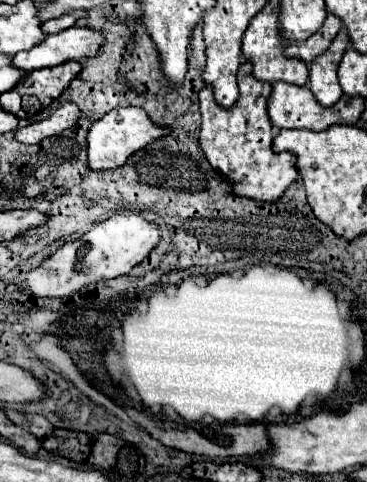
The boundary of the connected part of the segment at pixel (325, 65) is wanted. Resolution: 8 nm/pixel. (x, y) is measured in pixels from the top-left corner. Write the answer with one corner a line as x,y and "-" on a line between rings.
341,29
337,37
333,39
333,43
329,45
329,49
323,55
317,55
309,67
311,71
309,89
315,95
315,99
325,107
335,105
339,97
343,95
339,81
337,81
337,67
347,47
349,47
349,33
347,29

